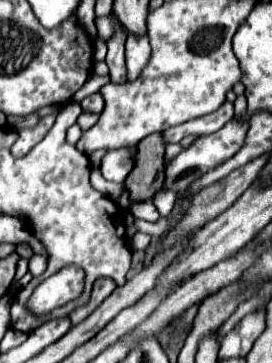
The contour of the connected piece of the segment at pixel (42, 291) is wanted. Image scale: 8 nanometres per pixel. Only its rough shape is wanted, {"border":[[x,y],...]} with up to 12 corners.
{"border":[[64,267],[36,287],[28,309],[44,315],[82,293],[82,269]]}

